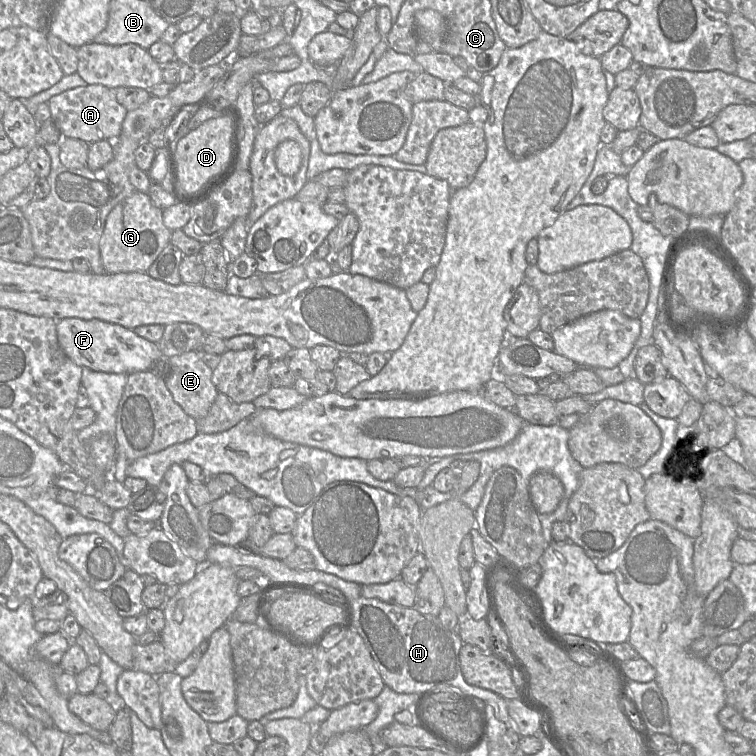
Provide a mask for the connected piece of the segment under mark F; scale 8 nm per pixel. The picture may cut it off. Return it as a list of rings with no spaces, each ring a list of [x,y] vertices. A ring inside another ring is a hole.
[[[63,318],[56,322],[56,333],[60,347],[71,360],[80,367],[87,367],[94,371],[131,374],[148,370],[153,362],[163,357],[157,343],[138,336],[133,329],[100,319]]]

